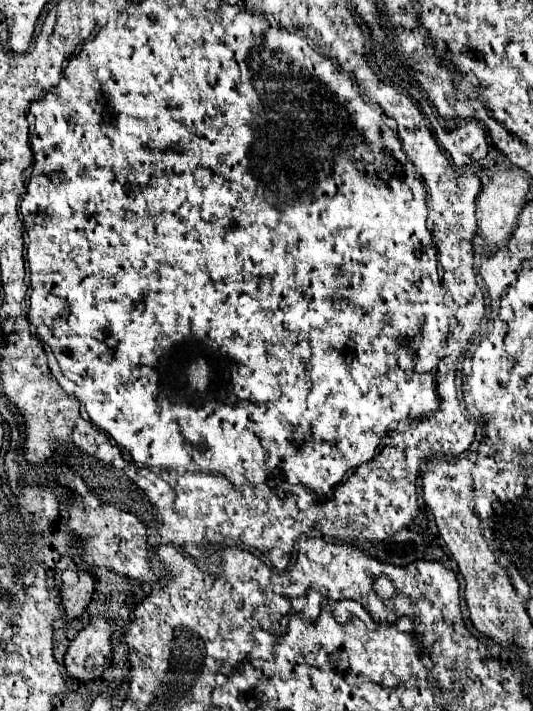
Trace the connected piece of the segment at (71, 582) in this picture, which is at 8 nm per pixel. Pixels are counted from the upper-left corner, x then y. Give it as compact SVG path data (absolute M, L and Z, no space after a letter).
M62 557L56 563L56 585L58 581L60 581L66 615L68 619L76 619L78 615L84 613L86 605L90 603L96 587L96 579L94 575L82 571L72 557Z

